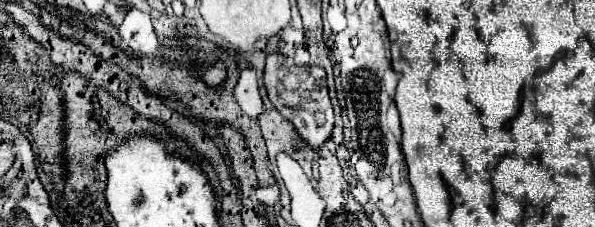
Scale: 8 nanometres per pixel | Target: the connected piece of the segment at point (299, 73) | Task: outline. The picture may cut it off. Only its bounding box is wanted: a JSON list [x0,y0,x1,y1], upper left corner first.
[262,51,334,149]

